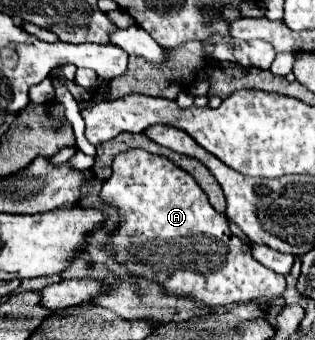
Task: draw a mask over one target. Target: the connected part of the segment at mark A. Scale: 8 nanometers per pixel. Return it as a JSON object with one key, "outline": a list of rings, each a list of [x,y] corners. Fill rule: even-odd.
{"outline":[[[146,150],[118,154],[112,162],[112,176],[104,182],[100,196],[116,204],[124,216],[124,224],[112,236],[108,250],[132,274],[162,282],[166,292],[190,294],[192,300],[204,304],[234,304],[282,296],[286,288],[284,276],[254,260],[250,248],[230,232],[226,216],[210,206],[194,178],[168,158]],[[192,254],[196,260],[178,260],[182,256],[192,258]]]}

